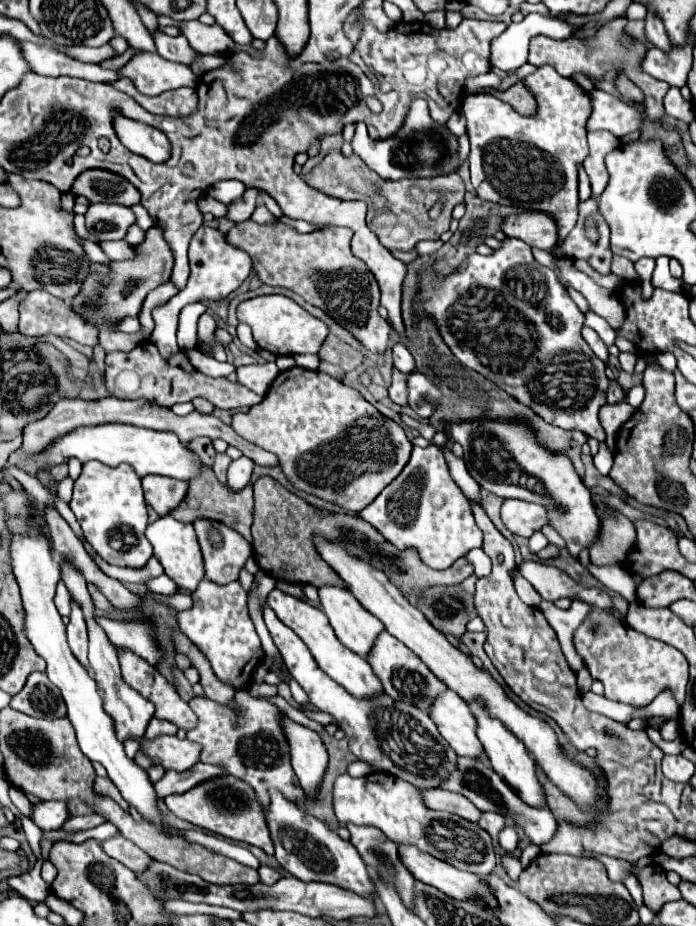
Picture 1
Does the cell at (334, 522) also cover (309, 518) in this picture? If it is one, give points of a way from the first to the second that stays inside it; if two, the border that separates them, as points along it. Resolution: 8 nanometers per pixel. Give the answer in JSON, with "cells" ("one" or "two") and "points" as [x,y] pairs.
{"cells":"one","points":[[322,525]]}

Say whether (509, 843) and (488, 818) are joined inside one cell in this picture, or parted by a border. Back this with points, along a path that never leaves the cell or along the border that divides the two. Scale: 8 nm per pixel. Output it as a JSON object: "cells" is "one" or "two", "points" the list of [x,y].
{"cells":"two","points":[[499,850],[500,845],[498,836],[499,833],[501,833],[501,831],[506,826]]}

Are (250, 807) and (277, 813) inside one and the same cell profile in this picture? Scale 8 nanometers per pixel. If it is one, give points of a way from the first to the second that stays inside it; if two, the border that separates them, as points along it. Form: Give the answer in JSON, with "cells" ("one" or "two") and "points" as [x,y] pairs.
{"cells":"two","points":[[264,808],[264,812],[267,818],[267,825],[269,826],[269,831],[274,843],[274,855]]}

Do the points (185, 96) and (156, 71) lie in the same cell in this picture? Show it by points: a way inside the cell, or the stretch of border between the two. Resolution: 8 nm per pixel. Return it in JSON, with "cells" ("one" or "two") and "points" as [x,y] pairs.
{"cells":"two","points":[[118,78],[128,77],[139,93],[149,97],[160,95],[165,93],[165,91],[179,89],[179,87],[196,88]]}

